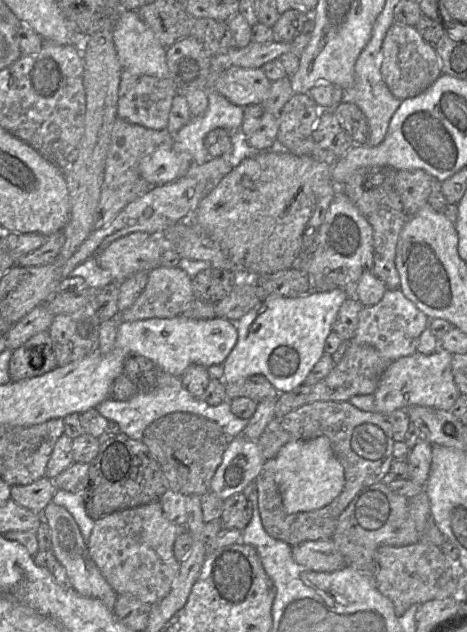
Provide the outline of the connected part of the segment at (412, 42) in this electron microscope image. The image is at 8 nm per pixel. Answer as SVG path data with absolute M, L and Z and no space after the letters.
M393 23L381 48L381 75L390 92L398 99L415 97L427 90L442 74L440 58L414 26Z

